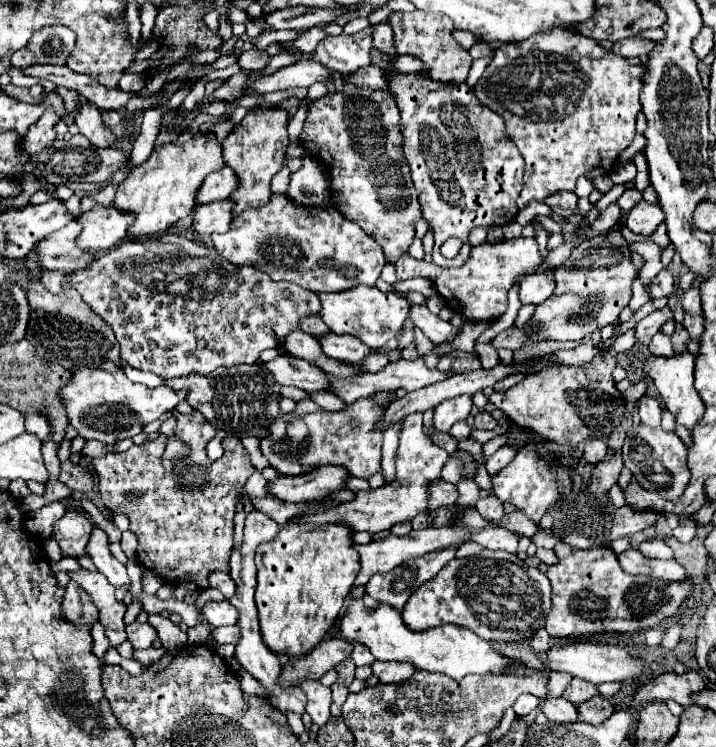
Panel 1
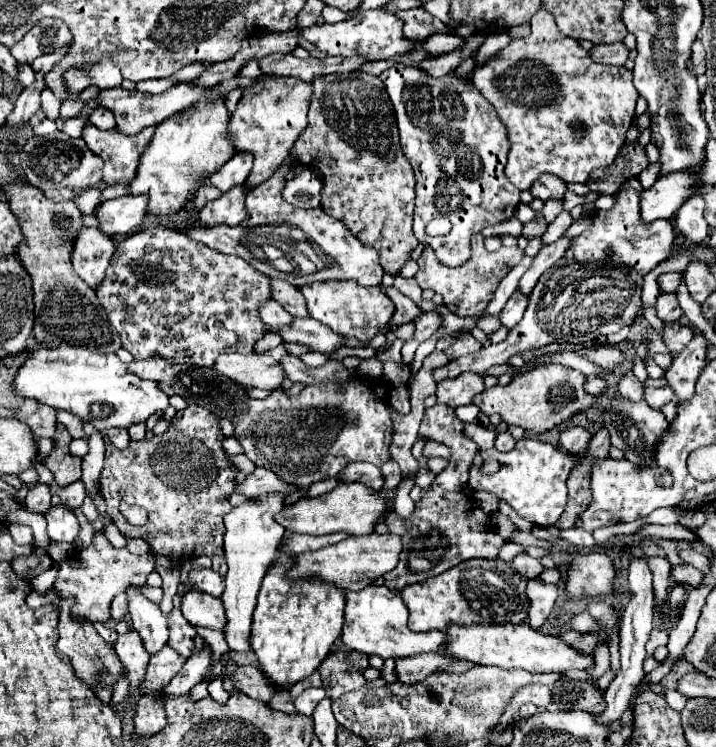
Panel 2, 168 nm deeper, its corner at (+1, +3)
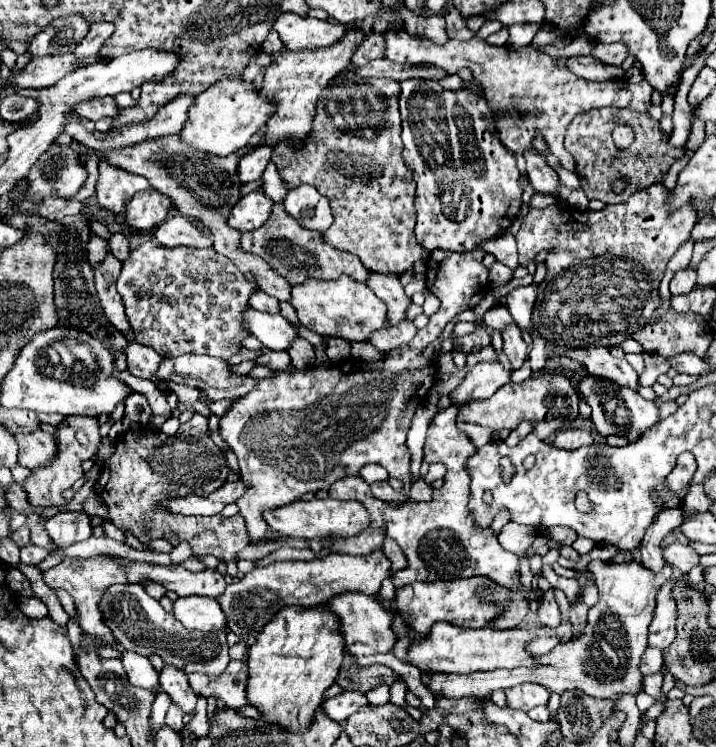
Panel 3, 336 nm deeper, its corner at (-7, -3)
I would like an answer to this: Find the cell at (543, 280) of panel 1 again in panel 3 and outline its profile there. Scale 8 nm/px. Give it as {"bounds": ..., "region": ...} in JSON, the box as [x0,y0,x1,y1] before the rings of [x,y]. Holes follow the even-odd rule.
{"bounds":[502,323,528,369],"region":[[[510,323],[502,331],[502,339],[504,339],[504,353],[506,353],[508,361],[512,363],[512,369],[520,369],[526,361],[526,355],[528,355],[528,345],[522,339],[520,327],[516,323]]]}

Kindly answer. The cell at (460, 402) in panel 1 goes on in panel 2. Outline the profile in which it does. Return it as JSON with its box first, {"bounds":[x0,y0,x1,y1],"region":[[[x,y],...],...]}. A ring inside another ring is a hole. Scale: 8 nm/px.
{"bounds":[436,373,484,407],"region":[[[462,373],[460,377],[444,379],[444,381],[438,381],[436,385],[438,403],[446,403],[450,407],[468,405],[472,397],[476,397],[482,391],[484,391],[482,375],[478,373]]]}

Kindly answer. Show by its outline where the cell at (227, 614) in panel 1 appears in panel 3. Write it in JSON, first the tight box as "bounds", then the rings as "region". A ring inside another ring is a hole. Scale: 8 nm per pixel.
{"bounds":[174,597,226,631],"region":[[[180,597],[174,603],[174,617],[190,631],[222,631],[226,627],[226,615],[216,599],[210,597]]]}

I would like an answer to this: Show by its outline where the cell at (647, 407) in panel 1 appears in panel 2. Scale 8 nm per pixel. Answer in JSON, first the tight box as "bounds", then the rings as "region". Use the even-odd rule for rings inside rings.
{"bounds":[618,369,644,399],"region":[[[632,369],[622,371],[620,381],[618,381],[618,391],[620,391],[620,395],[626,397],[626,399],[644,399],[642,383],[636,379],[636,375],[632,373]]]}

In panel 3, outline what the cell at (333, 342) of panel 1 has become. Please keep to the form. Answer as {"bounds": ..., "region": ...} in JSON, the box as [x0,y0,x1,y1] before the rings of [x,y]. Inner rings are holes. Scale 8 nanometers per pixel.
{"bounds":[244,309,298,349],"region":[[[256,309],[244,313],[244,325],[250,335],[258,337],[268,349],[288,349],[298,337],[298,327],[284,319],[280,313],[270,315]]]}

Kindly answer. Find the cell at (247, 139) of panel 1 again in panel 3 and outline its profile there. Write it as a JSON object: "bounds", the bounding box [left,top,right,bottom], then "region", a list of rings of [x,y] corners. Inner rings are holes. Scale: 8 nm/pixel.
{"bounds":[260,29,364,145],"region":[[[350,29],[350,33],[346,33],[344,39],[338,41],[336,45],[330,45],[330,49],[298,51],[298,53],[284,51],[274,57],[274,61],[264,73],[264,81],[260,89],[260,97],[266,97],[276,105],[274,115],[264,125],[264,131],[266,131],[264,145],[276,145],[282,139],[294,141],[294,145],[302,145],[302,141],[306,139],[306,133],[310,133],[316,101],[322,89],[328,85],[332,77],[348,69],[350,57],[360,45],[362,37],[364,37],[362,29]]]}

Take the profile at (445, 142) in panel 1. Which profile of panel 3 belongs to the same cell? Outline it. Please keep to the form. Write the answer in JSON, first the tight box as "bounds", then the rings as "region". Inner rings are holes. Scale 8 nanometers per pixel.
{"bounds":[400,79,522,253],"region":[[[406,79],[400,81],[400,113],[402,113],[402,141],[404,141],[404,161],[406,167],[414,173],[414,181],[418,185],[416,191],[416,239],[418,243],[426,249],[426,251],[434,251],[434,249],[446,249],[446,251],[454,251],[454,253],[470,253],[474,249],[478,249],[484,241],[498,237],[502,233],[506,233],[510,229],[510,225],[518,219],[520,215],[520,207],[522,207],[522,189],[518,187],[518,179],[520,179],[520,171],[516,167],[516,157],[514,153],[510,153],[502,141],[498,141],[498,133],[492,121],[492,113],[486,105],[486,99],[472,91],[460,89],[460,91],[446,91],[438,85],[438,81],[424,81],[424,79]]]}

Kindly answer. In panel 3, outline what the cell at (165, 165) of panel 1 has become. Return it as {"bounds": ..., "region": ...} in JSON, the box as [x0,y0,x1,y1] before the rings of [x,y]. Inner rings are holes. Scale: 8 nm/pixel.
{"bounds":[180,77,274,157],"region":[[[224,77],[206,89],[206,93],[196,97],[196,103],[190,107],[188,119],[180,131],[180,141],[202,149],[204,153],[226,157],[244,149],[250,137],[266,123],[270,113],[274,113],[274,105],[262,99],[254,85],[242,83],[240,77]]]}

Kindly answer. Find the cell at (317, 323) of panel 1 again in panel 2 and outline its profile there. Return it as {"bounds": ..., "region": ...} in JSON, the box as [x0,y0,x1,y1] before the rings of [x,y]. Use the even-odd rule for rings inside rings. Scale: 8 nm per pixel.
{"bounds":[270,279,308,317],"region":[[[270,279],[270,289],[272,289],[272,297],[292,315],[292,317],[308,317],[306,315],[306,301],[302,299],[302,293],[282,281],[282,279]]]}

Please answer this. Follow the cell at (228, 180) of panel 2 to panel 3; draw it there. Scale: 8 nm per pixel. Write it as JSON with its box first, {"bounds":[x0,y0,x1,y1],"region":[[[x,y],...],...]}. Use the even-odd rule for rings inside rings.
{"bounds":[238,145,272,183],"region":[[[260,145],[260,147],[252,149],[250,153],[246,153],[238,163],[238,179],[242,183],[258,181],[270,161],[270,155],[272,155],[272,147],[268,147],[268,145]]]}

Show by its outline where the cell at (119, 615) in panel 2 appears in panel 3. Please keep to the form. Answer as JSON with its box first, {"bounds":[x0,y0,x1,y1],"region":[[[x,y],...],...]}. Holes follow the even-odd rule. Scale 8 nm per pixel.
{"bounds":[102,585,228,675],"region":[[[112,585],[102,603],[102,613],[106,623],[110,625],[116,641],[126,649],[140,655],[156,653],[164,661],[176,665],[178,669],[184,669],[186,673],[198,671],[206,675],[222,675],[228,665],[228,643],[226,643],[226,631],[216,633],[202,633],[202,631],[188,631],[180,621],[176,621],[172,615],[168,615],[156,599],[152,599],[142,585]]]}

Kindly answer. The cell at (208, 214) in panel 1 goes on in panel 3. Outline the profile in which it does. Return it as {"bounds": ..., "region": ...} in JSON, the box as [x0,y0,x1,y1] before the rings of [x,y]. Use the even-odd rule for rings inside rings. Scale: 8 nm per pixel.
{"bounds":[228,191,274,231],"region":[[[252,191],[244,195],[230,211],[228,225],[238,231],[252,231],[258,229],[270,215],[274,201],[268,199],[262,191]]]}

